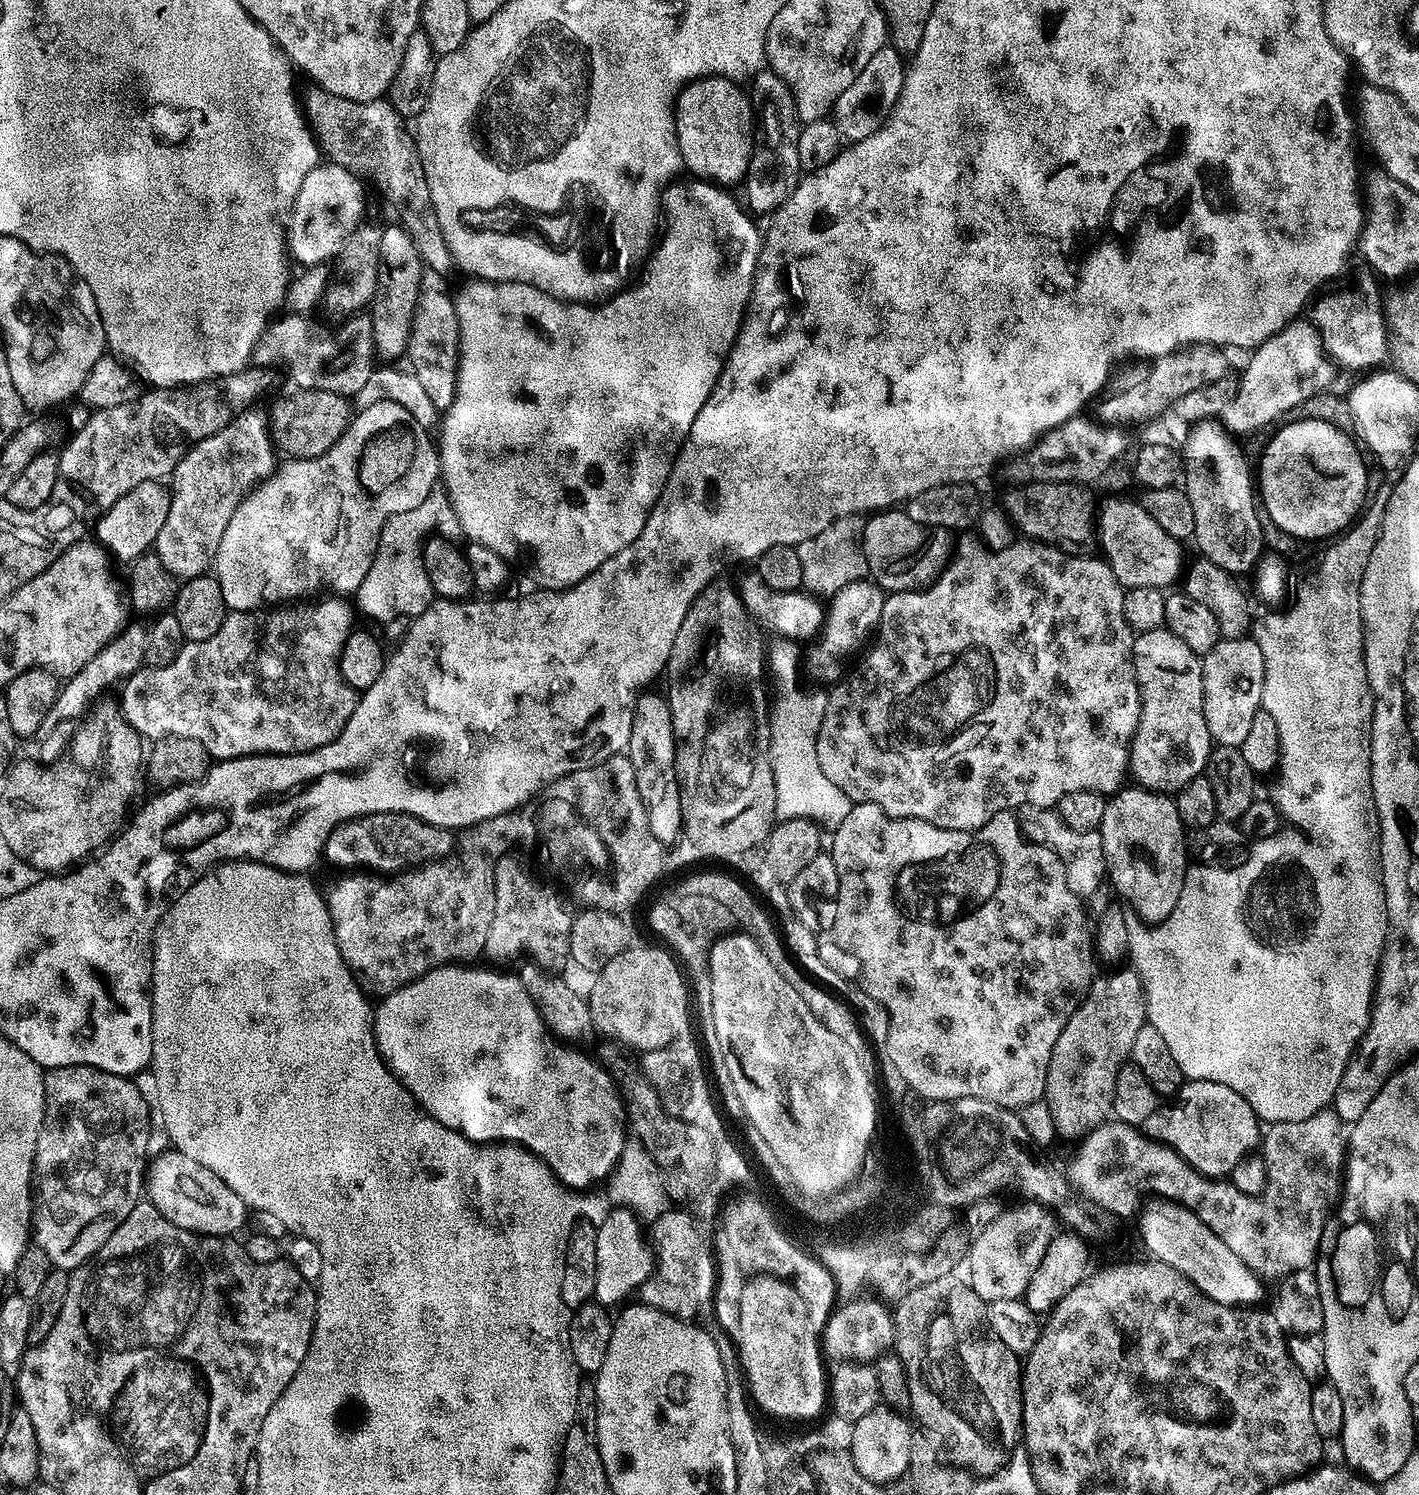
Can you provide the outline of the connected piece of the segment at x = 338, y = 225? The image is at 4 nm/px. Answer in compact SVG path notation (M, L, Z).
M321 162L306 174L286 224L286 248L295 263L311 266L339 257L344 240L350 238L363 217L364 188L356 180L357 173L331 162Z

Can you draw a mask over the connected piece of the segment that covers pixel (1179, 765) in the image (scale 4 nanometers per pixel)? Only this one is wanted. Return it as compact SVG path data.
M1167 626L1146 630L1133 639L1132 665L1140 687L1140 722L1132 740L1130 776L1139 787L1174 794L1207 769L1214 747L1202 710L1204 666L1201 657Z

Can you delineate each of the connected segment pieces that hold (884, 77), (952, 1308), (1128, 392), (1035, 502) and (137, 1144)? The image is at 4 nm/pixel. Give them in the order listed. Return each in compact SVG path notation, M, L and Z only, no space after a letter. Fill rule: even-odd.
M891 46L878 50L878 54L874 54L874 58L866 62L862 74L858 74L854 82L850 82L850 87L843 92L842 98L838 98L831 110L836 128L845 141L865 140L870 138L870 134L883 128L902 94L905 71L905 57L897 48Z
M951 1274L937 1278L899 1300L894 1308L894 1352L906 1366L911 1415L914 1420L916 1415L915 1423L925 1428L923 1431L930 1440L932 1435L931 1443L938 1449L939 1459L951 1467L965 1469L981 1478L994 1475L1004 1465L1006 1449L1015 1443L1015 1436L1017 1439L1022 1424L1020 1380L1007 1360L1009 1357L1005 1349L990 1338L986 1331L985 1301L974 1294L967 1279L960 1277L959 1280L957 1276Z
M1190 344L1169 356L1159 356L1157 360L1151 361L1149 368L1152 369L1148 376L1142 377L1133 388L1128 388L1109 400L1099 401L1099 417L1109 423L1121 422L1128 426L1134 420L1147 422L1167 413L1172 403L1182 398L1182 394L1190 394L1190 390L1198 390L1198 386L1210 386L1210 382L1218 382L1223 376L1229 375L1227 355L1229 353L1223 347L1215 344Z
M1038 480L1023 485L1025 488L1012 488L1004 496L1003 511L1007 519L1014 525L1015 531L1021 537L1032 542L1043 542L1053 546L1064 544L1084 544L1094 530L1094 508L1088 505L1088 496L1083 487L1078 484L1055 484Z
M53 1068L44 1077L44 1121L32 1163L34 1203L30 1236L35 1247L46 1250L46 1258L57 1268L71 1270L85 1264L106 1238L126 1222L126 1214L141 1203L154 1112L149 1097L147 1100L139 1086L132 1083L136 1082L127 1076L115 1076L97 1068Z

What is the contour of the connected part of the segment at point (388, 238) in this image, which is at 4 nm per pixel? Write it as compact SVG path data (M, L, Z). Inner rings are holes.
M399 223L381 227L380 269L378 270L378 291L370 305L372 333L376 356L384 362L394 362L398 356L403 357L411 336L412 322L416 315L416 306L425 287L426 269L414 246L414 238Z

